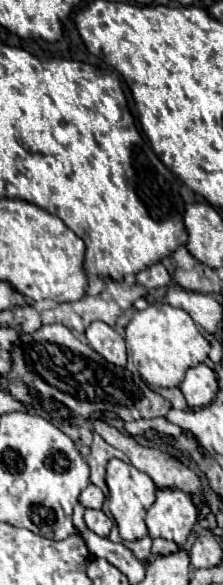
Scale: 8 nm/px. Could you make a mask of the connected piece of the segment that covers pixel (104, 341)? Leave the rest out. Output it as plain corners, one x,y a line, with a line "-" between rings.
95,320
87,326
85,338
87,338
89,346
97,354
101,354
107,362
111,362
115,366
125,366
127,364
125,338
113,326
109,326
101,320

